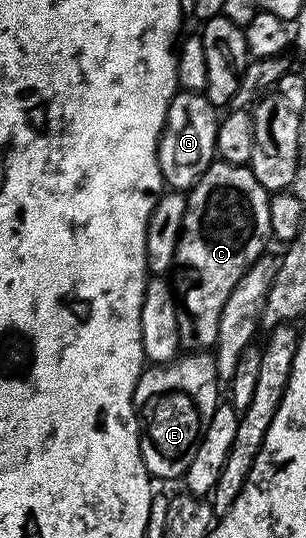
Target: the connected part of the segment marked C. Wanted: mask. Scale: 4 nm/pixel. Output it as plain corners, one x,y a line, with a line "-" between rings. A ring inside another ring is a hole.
214,162
210,164
209,169
205,171
199,178
199,182
195,182
193,188
187,192
187,210
183,216
183,226
179,234
179,242
177,243
177,262
176,267
182,268
181,281
176,281
175,288
179,307
179,334
181,335
181,343
189,350
209,350
216,345
217,335
219,334
219,316
223,314
223,305
227,303
227,298
231,294
231,290
235,290
235,286
243,274
247,274
249,267
254,264
259,257
266,255
268,244
271,244
273,231
271,230
271,210
269,209
269,198
271,193
264,188
259,182
259,178
255,178
252,167
243,164
227,164
224,162

